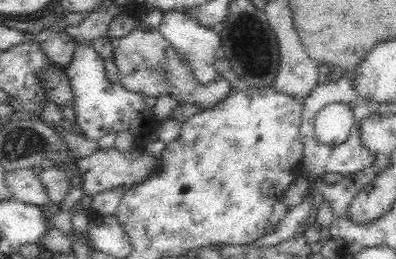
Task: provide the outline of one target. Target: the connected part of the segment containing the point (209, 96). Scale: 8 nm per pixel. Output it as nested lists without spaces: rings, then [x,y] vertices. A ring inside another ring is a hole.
[[[136,28],[121,38],[109,38],[112,45],[112,58],[119,71],[120,83],[123,87],[139,91],[143,95],[171,95],[178,103],[199,103],[202,109],[213,107],[231,93],[231,83],[224,78],[219,83],[219,91],[203,89],[193,76],[189,65],[173,50],[168,40],[159,31],[149,28]]]

